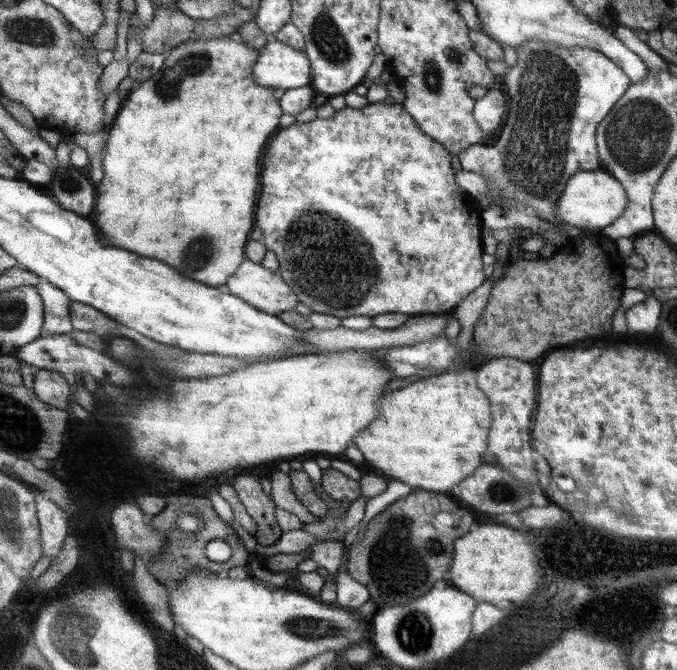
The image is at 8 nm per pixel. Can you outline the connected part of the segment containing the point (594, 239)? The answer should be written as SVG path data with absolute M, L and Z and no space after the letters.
M594 233L589 235L585 234L584 236L572 239L550 259L540 257L536 260L527 260L520 258L512 264L507 263L502 277L494 283L486 306L478 322L474 325L472 345L474 346L473 356L476 358L476 362L478 362L478 360L487 362L490 359L498 357L512 357L530 362L530 360L536 360L538 356L546 354L550 348L558 348L558 346L564 346L564 344L568 344L568 342L576 342L576 340L584 340L584 338L600 336L600 334L608 332L610 326L612 326L613 314L621 306L622 293L626 287L624 285L624 275L622 274L622 270L625 268L626 265L622 264L622 256L618 254L618 250L616 250L616 246L614 246L614 240L606 235Z

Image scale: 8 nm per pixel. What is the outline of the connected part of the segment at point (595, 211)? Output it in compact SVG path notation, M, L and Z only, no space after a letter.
M603 167L593 171L580 171L567 181L559 200L556 201L554 217L561 224L576 228L606 228L622 217L627 209L627 191L620 186L620 181Z

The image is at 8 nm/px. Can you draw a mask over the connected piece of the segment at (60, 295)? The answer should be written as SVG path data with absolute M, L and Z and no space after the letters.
M40 278L35 287L42 295L43 306L46 309L46 321L40 337L47 334L69 334L72 332L75 328L69 313L71 298L44 278Z

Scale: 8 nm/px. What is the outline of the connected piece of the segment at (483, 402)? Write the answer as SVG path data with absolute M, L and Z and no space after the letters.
M454 369L418 379L404 388L386 393L384 400L381 400L384 402L384 414L380 414L380 422L372 422L372 426L354 441L364 460L382 474L406 482L412 488L450 492L460 485L482 464L482 456L489 448L488 438L492 432L492 402L478 385L477 377L477 369Z

